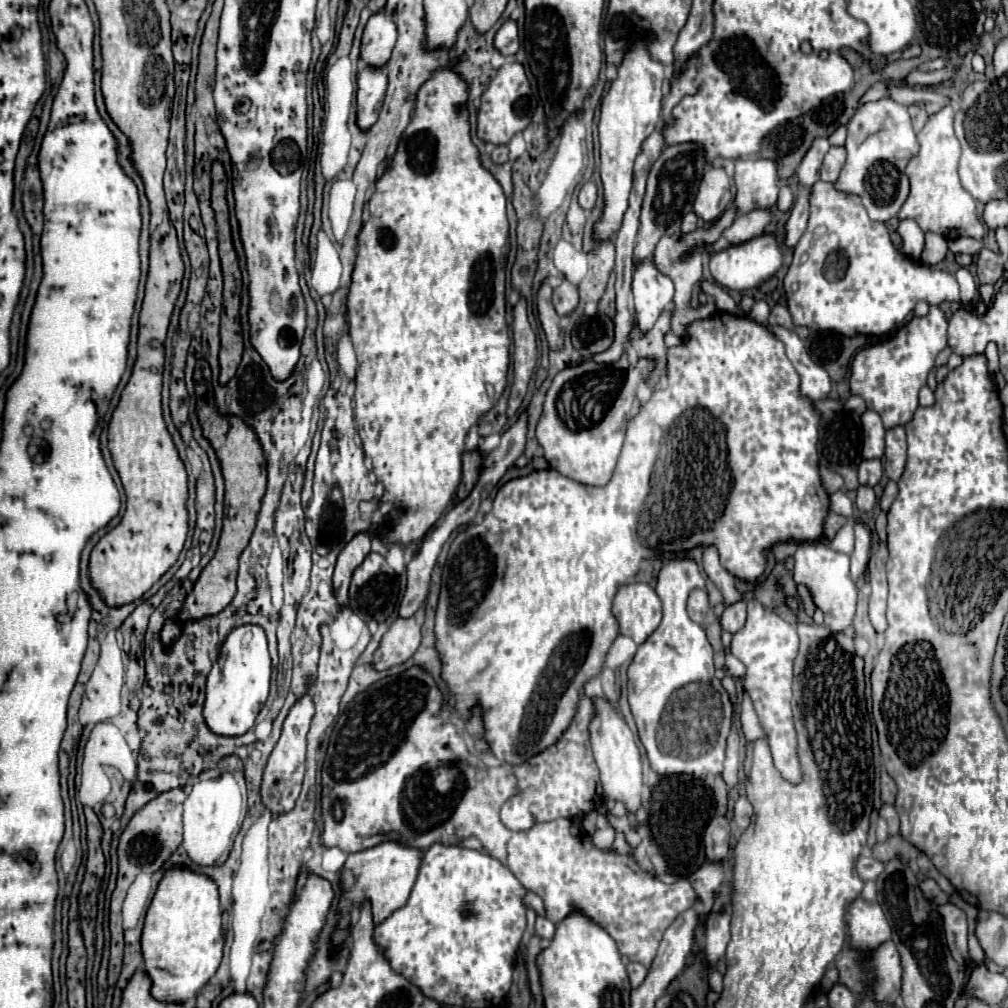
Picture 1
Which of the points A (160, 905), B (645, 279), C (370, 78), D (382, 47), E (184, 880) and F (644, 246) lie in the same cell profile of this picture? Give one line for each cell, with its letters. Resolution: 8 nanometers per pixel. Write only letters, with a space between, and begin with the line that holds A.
A E
B
C
D
F

